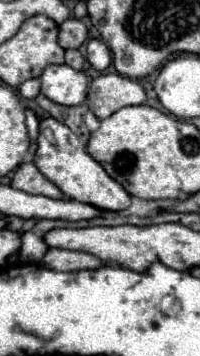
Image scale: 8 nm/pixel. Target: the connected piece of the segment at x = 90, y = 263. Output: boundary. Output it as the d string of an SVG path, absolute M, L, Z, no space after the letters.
M49 249L41 261L53 271L79 271L79 269L97 269L103 263L89 253L67 251L67 249Z

